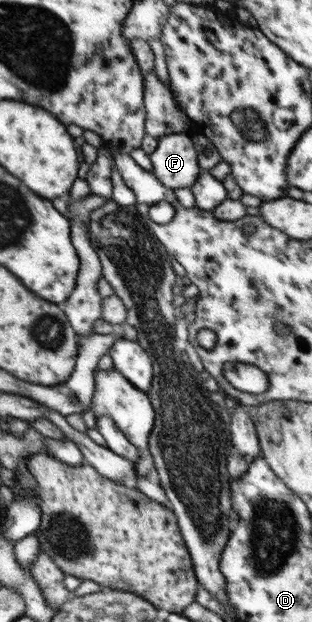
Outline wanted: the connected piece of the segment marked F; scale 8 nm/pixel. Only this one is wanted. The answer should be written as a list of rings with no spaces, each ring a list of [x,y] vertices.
[[[188,132],[158,138],[158,147],[150,158],[154,167],[151,172],[172,190],[190,188],[203,171]]]

